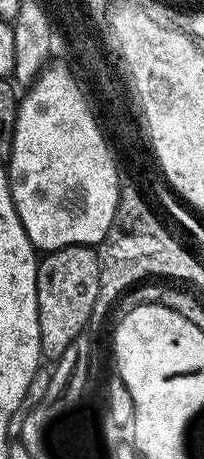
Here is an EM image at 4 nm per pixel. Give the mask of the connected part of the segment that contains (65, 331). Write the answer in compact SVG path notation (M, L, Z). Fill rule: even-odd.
M66 246L44 253L37 272L37 312L41 348L46 357L58 360L69 344L88 329L87 321L97 310L99 295L99 251L90 246Z

